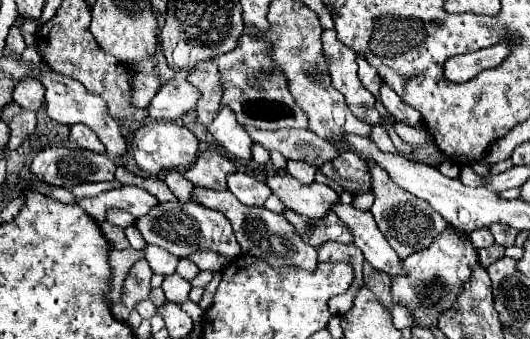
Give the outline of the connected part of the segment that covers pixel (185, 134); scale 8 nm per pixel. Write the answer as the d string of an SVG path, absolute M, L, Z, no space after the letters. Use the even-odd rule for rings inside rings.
M149 121L143 127L139 127L131 139L131 149L133 149L139 169L149 175L155 175L155 177L159 177L167 171L189 167L197 157L197 151L199 151L197 145L199 145L197 137L187 127L169 123L169 121L155 121L155 123Z

